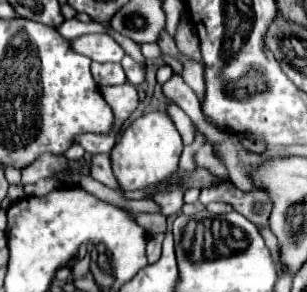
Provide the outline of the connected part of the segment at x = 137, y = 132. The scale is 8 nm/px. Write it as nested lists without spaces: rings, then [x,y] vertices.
[[[146,113],[124,129],[122,137],[110,151],[110,163],[120,191],[136,191],[162,183],[172,177],[178,169],[178,159],[182,153],[182,139],[176,131],[172,119],[164,113]]]

